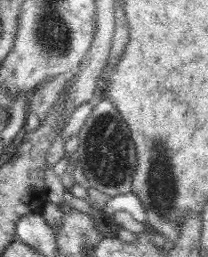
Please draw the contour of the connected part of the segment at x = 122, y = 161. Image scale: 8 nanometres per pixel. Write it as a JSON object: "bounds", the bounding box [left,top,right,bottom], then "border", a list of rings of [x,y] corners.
{"bounds":[77,100,137,197],"border":[[[101,100],[94,107],[92,115],[88,117],[77,136],[79,137],[78,144],[84,147],[86,155],[80,157],[79,163],[88,180],[87,187],[97,189],[110,197],[131,193],[132,178],[134,178],[137,166],[135,143],[124,119],[114,109],[114,105],[108,100]]]}

